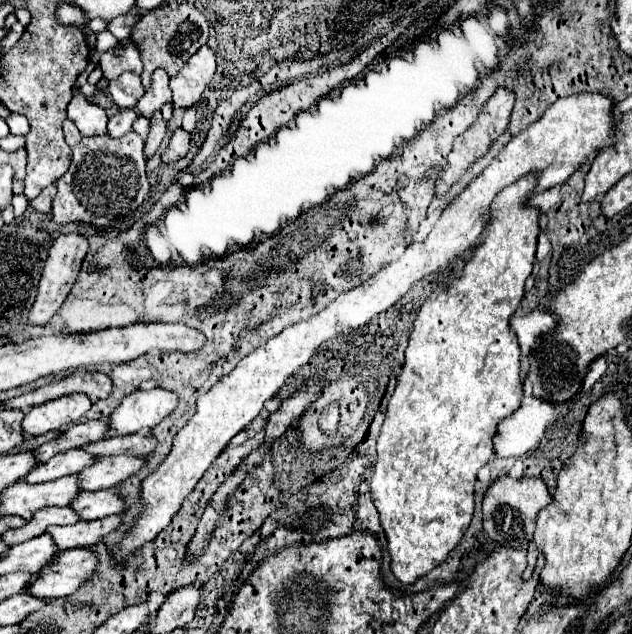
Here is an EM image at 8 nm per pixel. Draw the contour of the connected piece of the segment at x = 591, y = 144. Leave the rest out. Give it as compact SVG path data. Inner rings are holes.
M578 93L558 99L536 123L518 133L500 151L500 155L442 211L440 219L422 243L406 247L400 259L384 267L366 283L354 287L348 293L342 293L318 315L286 327L280 335L244 357L230 375L222 377L208 393L204 393L198 399L196 415L186 423L184 429L176 433L172 451L166 461L142 481L142 499L146 509L136 519L128 539L116 547L116 559L126 559L132 551L142 547L144 541L152 541L164 527L168 527L186 495L196 487L200 477L230 443L230 439L258 417L258 413L264 409L264 403L272 399L286 385L288 377L304 367L328 339L334 339L338 333L364 327L370 319L396 305L396 301L400 301L416 281L422 281L432 273L448 273L450 265L480 239L488 221L490 203L496 193L500 193L506 185L514 183L522 175L528 175L530 171L538 175L536 191L546 191L554 185L562 185L580 167L580 159L586 159L592 153L600 153L604 147L612 147L616 143L616 119L612 115L614 105L616 103L602 93Z

